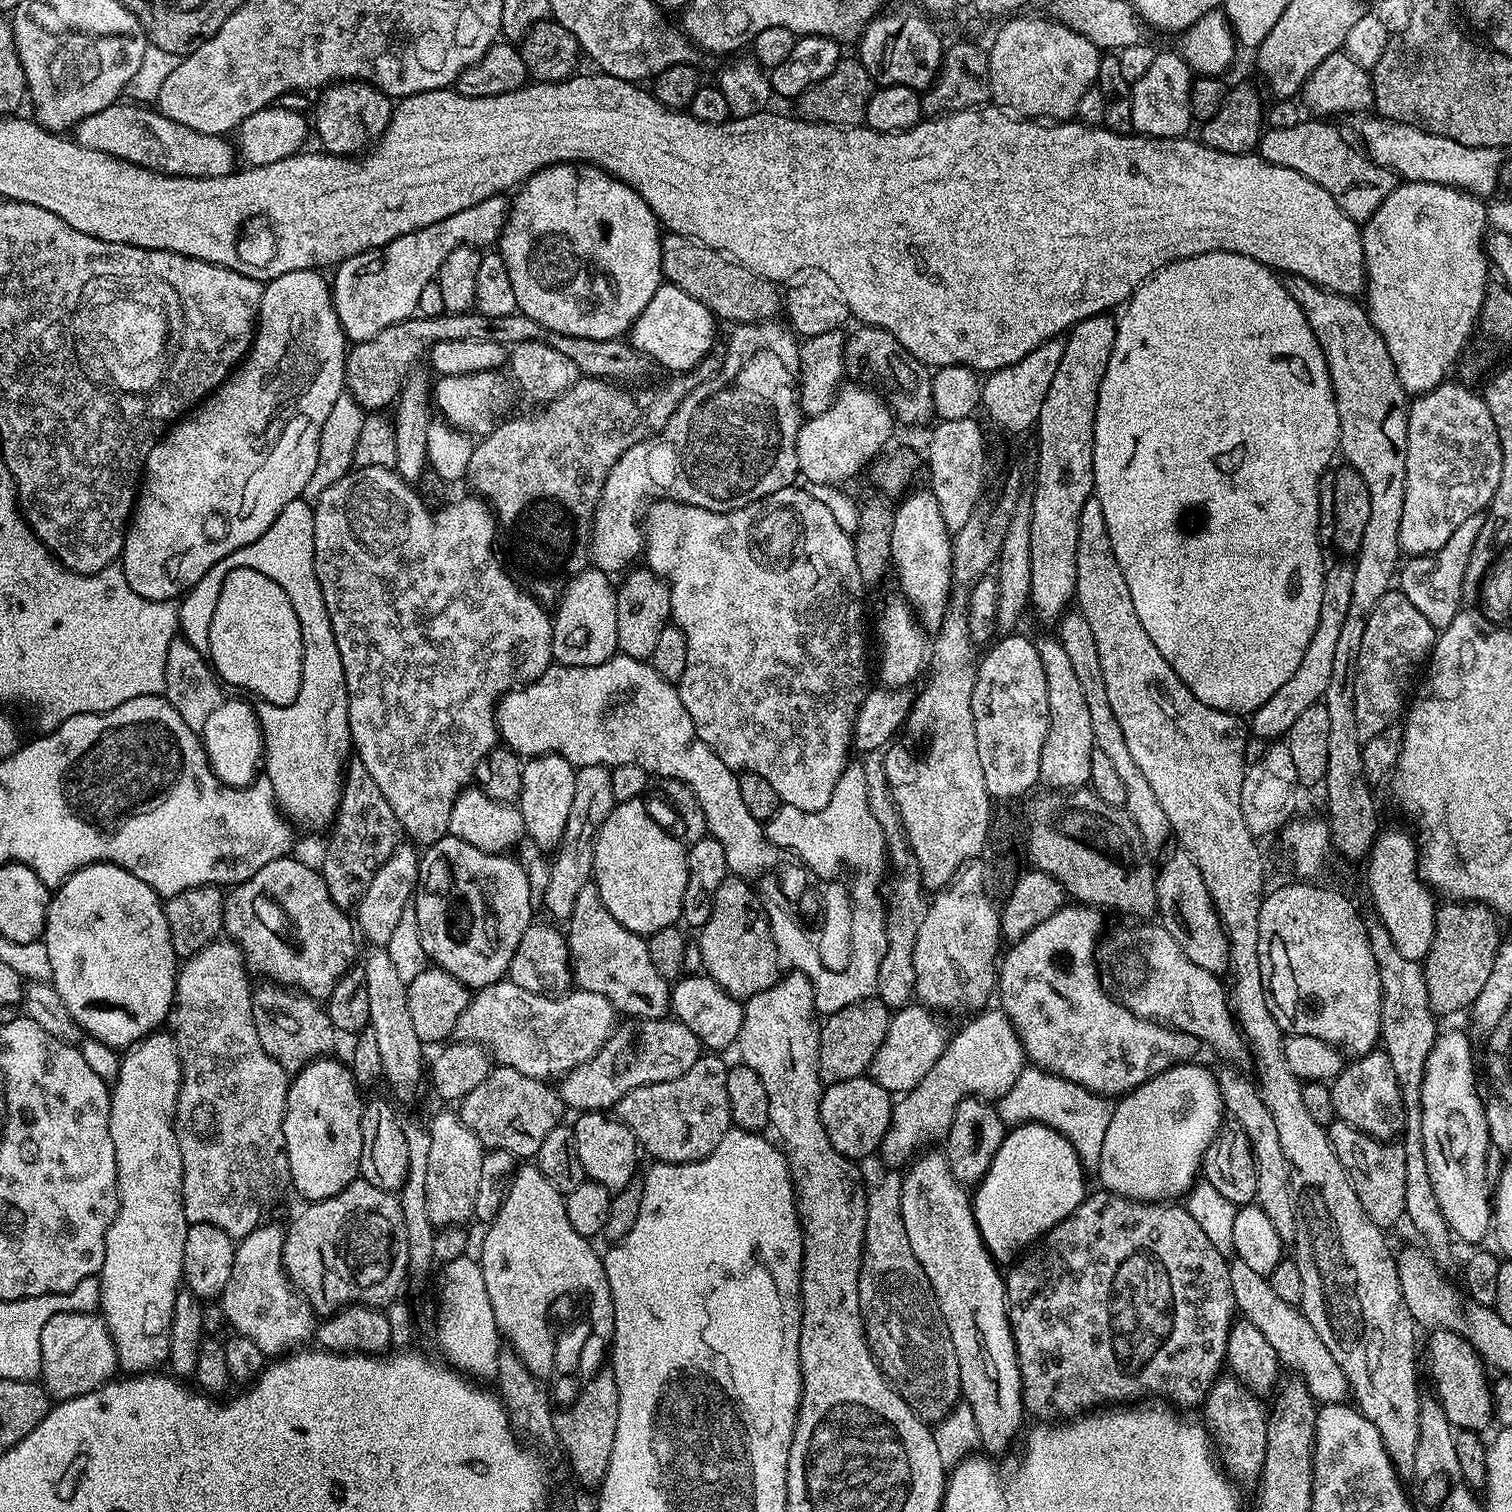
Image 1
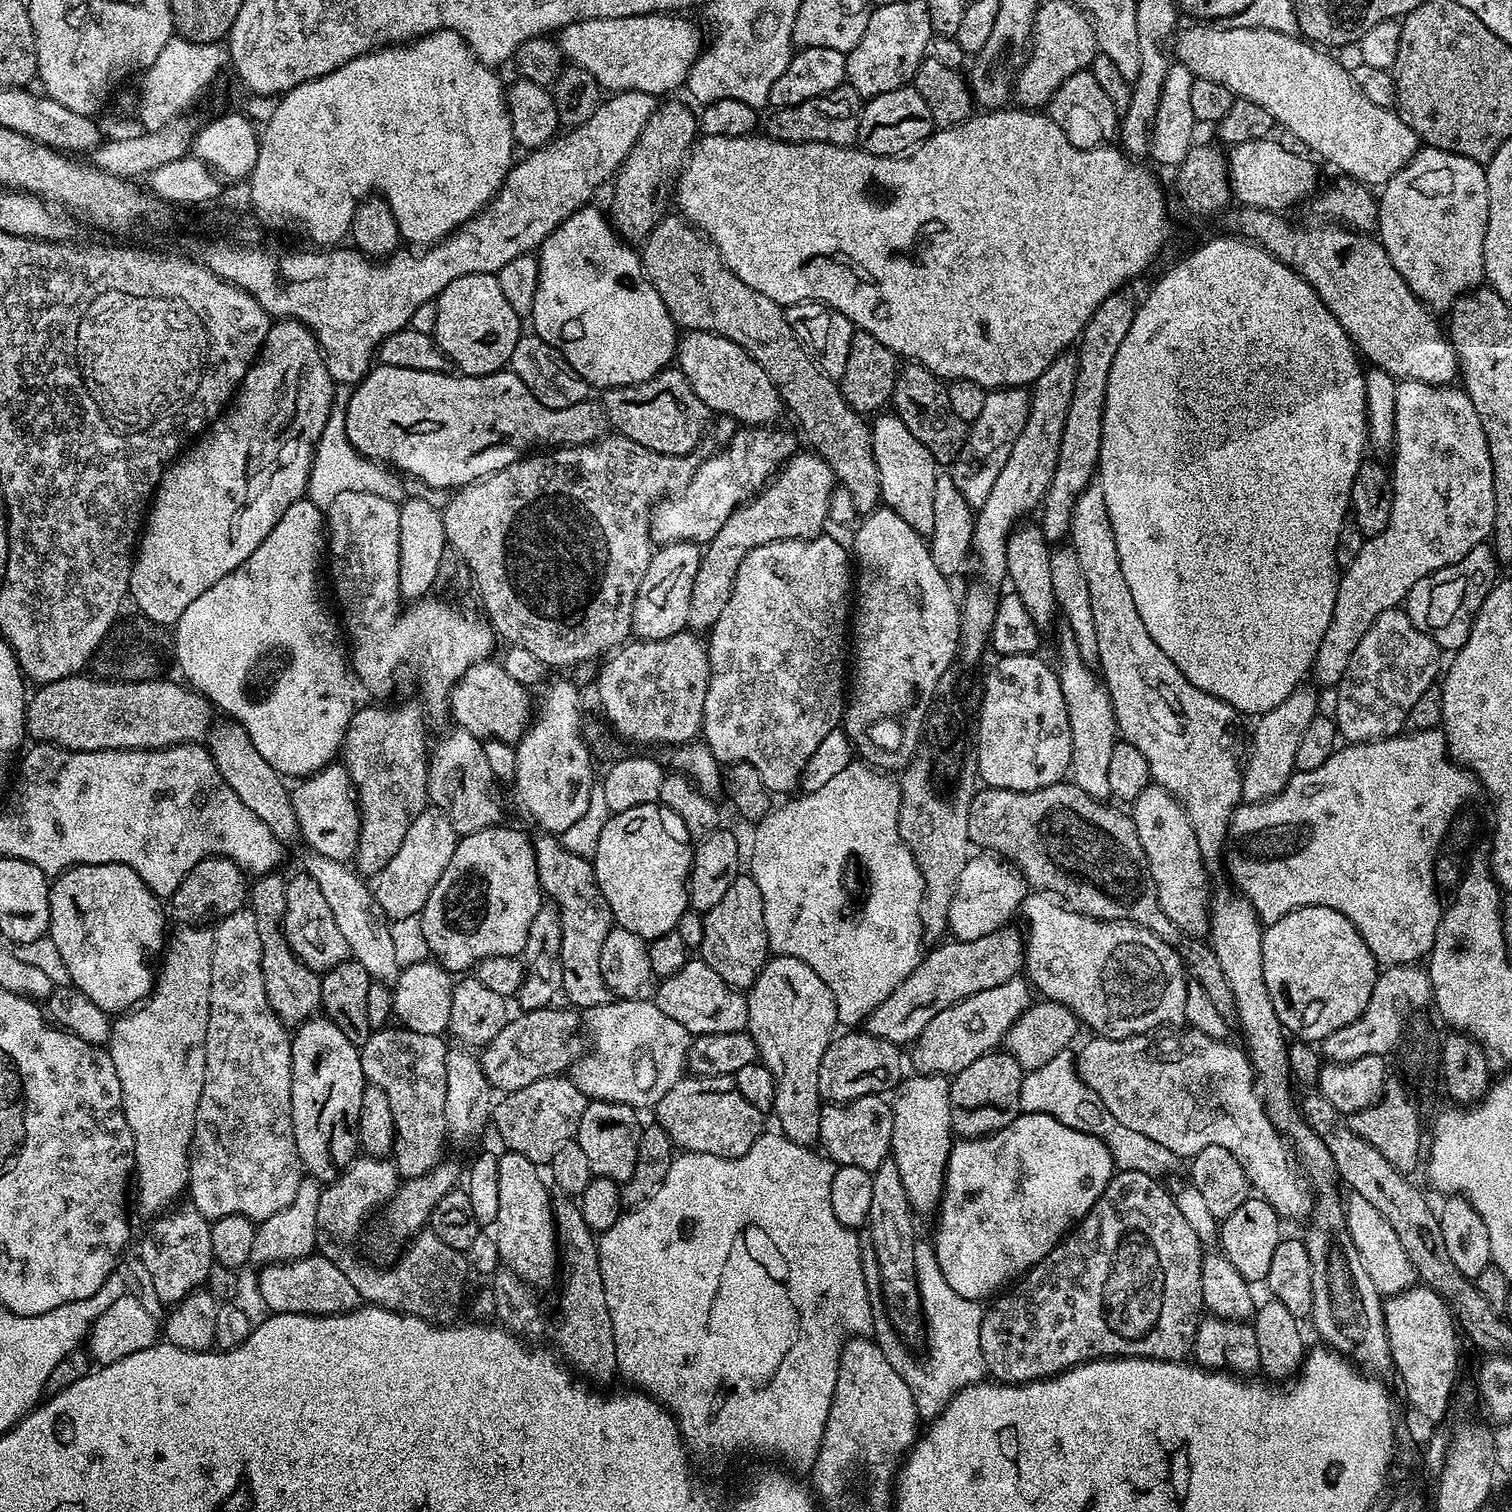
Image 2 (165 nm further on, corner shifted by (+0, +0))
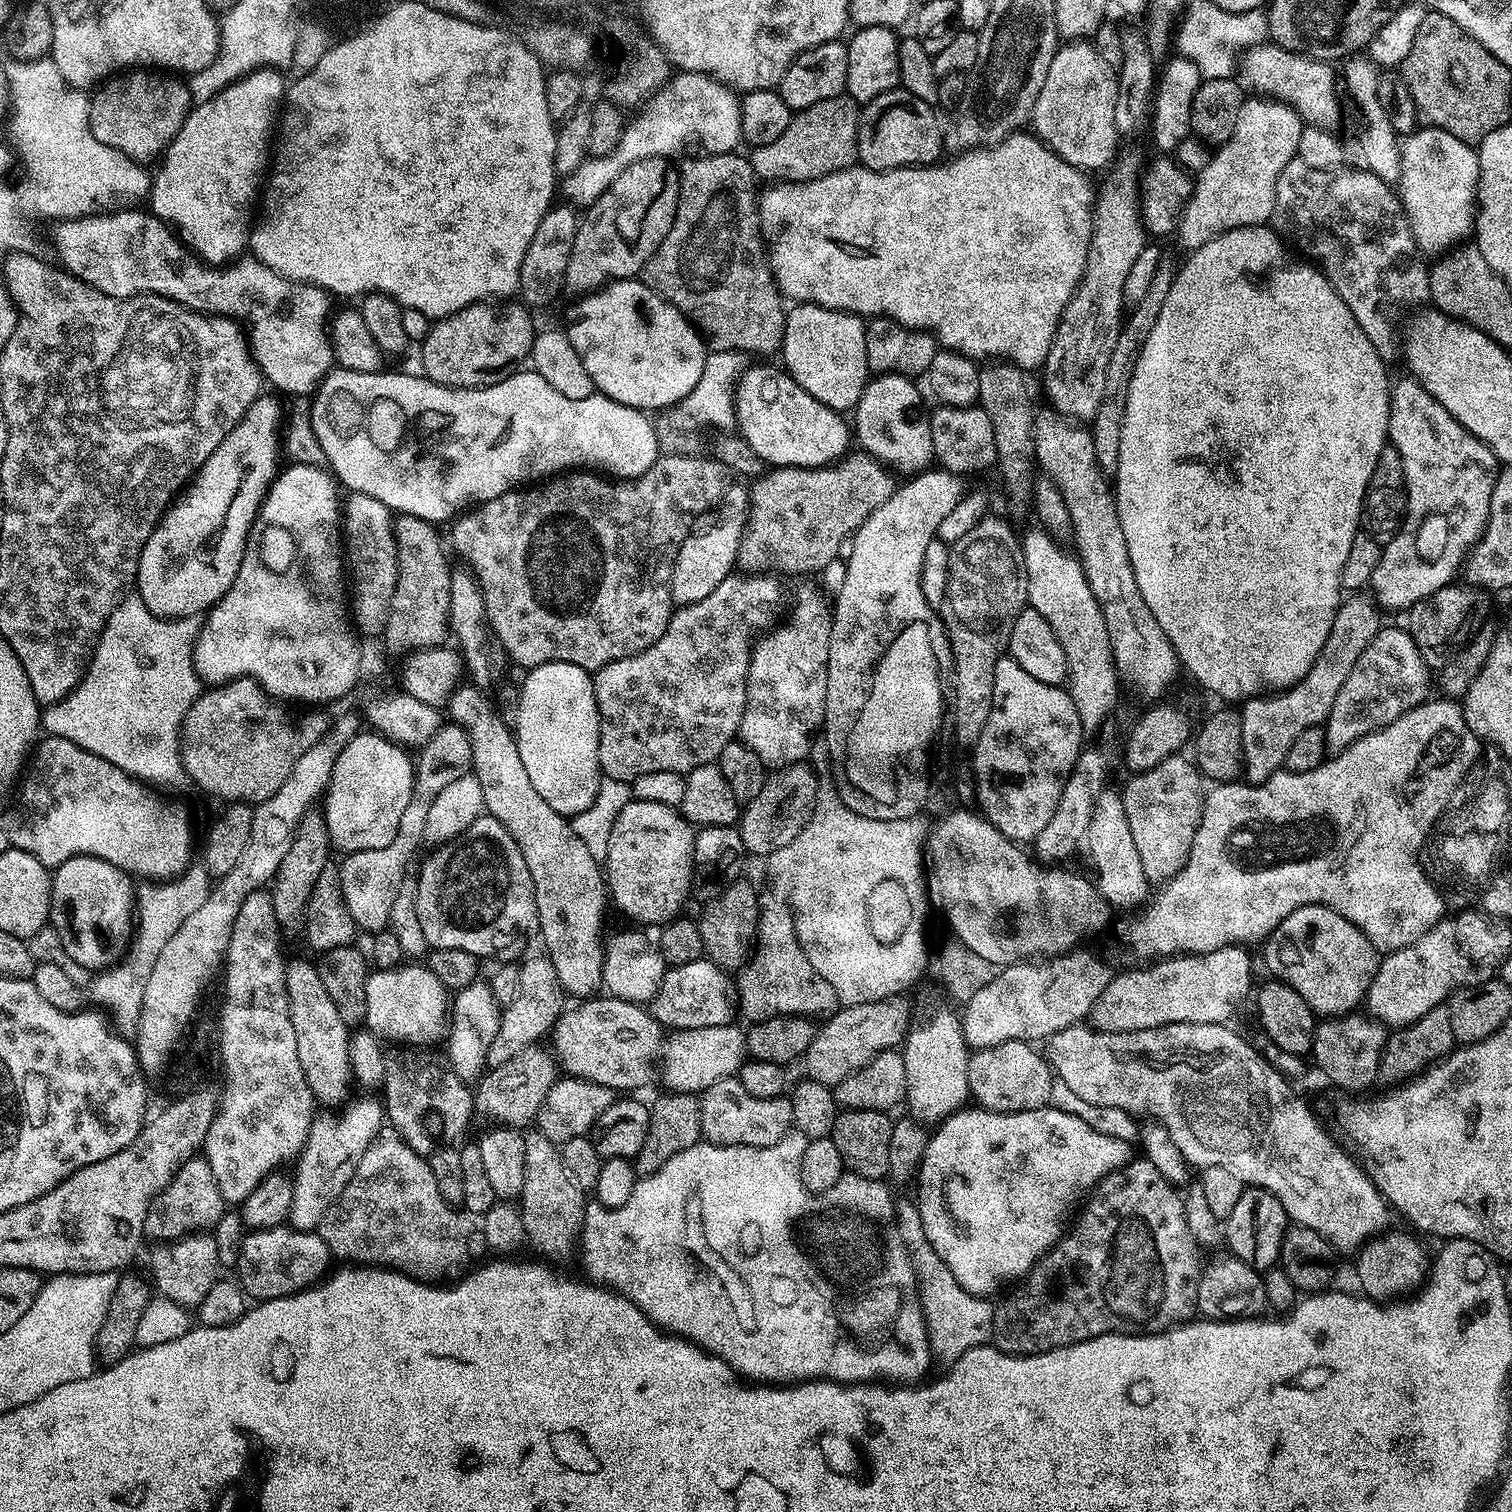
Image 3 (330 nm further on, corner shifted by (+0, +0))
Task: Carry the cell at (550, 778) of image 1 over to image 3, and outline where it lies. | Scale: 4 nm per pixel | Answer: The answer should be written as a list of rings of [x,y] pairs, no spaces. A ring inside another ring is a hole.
[[[550,662],[531,669],[525,676],[528,677],[519,685],[520,697],[514,707],[514,735],[518,754],[522,754],[522,766],[526,766],[526,775],[534,790],[538,790],[538,795],[553,810],[569,818],[577,816],[586,810],[586,806],[590,806],[590,802],[594,802],[602,775],[598,758],[600,715],[592,685],[593,673],[570,662]]]

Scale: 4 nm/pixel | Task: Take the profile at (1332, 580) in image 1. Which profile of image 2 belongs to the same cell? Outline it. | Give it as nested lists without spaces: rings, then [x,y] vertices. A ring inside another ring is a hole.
[[[1402,380],[1396,386],[1396,401],[1394,402],[1394,430],[1396,431],[1396,447],[1390,457],[1390,475],[1392,478],[1392,509],[1390,510],[1390,522],[1384,532],[1365,539],[1361,543],[1356,557],[1351,564],[1343,569],[1338,580],[1336,601],[1334,602],[1334,614],[1330,618],[1330,626],[1322,638],[1322,646],[1318,646],[1316,660],[1312,663],[1311,675],[1322,687],[1328,690],[1335,689],[1339,684],[1342,674],[1346,674],[1346,666],[1350,666],[1350,658],[1354,658],[1354,650],[1358,650],[1358,642],[1362,642],[1362,634],[1370,630],[1370,626],[1386,610],[1403,605],[1408,599],[1408,591],[1422,578],[1426,578],[1432,572],[1437,572],[1447,564],[1458,562],[1474,550],[1474,546],[1485,543],[1491,537],[1492,527],[1496,521],[1496,499],[1494,498],[1494,470],[1492,469],[1492,455],[1490,446],[1486,442],[1486,430],[1478,418],[1478,410],[1474,410],[1474,402],[1470,402],[1467,392],[1460,386],[1445,386],[1442,384],[1427,384],[1417,380]]]

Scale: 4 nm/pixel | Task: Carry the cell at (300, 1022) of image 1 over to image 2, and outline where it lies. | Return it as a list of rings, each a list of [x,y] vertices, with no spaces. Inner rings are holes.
[[[273,870],[261,875],[251,885],[250,907],[254,922],[258,922],[258,938],[262,938],[262,982],[266,982],[266,998],[285,1026],[299,1026],[321,1011],[322,986],[320,976],[296,956],[284,933],[284,915],[288,901],[288,880]]]

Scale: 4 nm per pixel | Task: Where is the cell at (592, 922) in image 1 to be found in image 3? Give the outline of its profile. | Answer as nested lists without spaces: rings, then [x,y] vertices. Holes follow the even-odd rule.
[[[460,686],[452,693],[446,705],[446,712],[452,715],[451,723],[461,728],[468,736],[472,751],[471,775],[475,776],[478,786],[482,788],[484,812],[492,816],[518,842],[518,850],[522,850],[522,858],[526,858],[526,866],[530,870],[530,878],[534,886],[534,902],[538,906],[538,936],[544,939],[543,951],[554,962],[554,974],[558,974],[558,982],[564,987],[569,997],[592,998],[601,991],[603,980],[604,949],[599,932],[604,928],[604,911],[610,908],[610,897],[606,883],[606,873],[601,861],[596,860],[590,850],[582,843],[582,838],[574,834],[569,817],[558,814],[534,790],[530,778],[526,775],[526,766],[522,766],[522,754],[518,754],[516,737],[513,729],[503,720],[501,713],[494,707],[493,701],[481,689],[473,686]]]

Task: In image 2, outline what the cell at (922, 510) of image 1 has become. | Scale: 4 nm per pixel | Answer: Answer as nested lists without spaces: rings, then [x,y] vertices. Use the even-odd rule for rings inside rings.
[[[895,414],[877,415],[871,421],[872,449],[875,461],[878,462],[880,478],[880,498],[887,507],[893,508],[918,534],[931,537],[934,530],[934,486],[938,475],[938,465],[930,450],[906,430],[906,422],[902,422]]]

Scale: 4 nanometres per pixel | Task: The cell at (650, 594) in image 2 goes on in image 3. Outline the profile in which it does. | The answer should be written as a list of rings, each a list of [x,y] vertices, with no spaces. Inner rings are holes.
[[[740,482],[729,483],[724,491],[718,507],[715,509],[716,524],[708,524],[705,528],[697,527],[682,542],[678,550],[678,558],[674,562],[672,571],[672,603],[676,606],[702,602],[706,594],[714,594],[718,586],[728,576],[733,575],[736,568],[736,555],[740,549],[740,539],[744,533],[744,527],[748,524],[748,501],[750,492]]]

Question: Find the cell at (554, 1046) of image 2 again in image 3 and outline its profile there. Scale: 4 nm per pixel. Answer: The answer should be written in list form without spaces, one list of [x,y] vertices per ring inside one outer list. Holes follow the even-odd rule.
[[[609,994],[601,995],[599,998],[588,998],[577,1004],[580,1004],[577,1008],[569,1007],[561,1012],[556,1027],[550,1033],[550,1052],[555,1063],[563,1071],[565,1068],[568,1071],[565,1073],[569,1077],[601,1084],[620,1094],[628,1094],[631,1093],[628,1092],[631,1088],[642,1087],[652,1076],[652,1058],[655,1054],[657,1057],[662,1046],[662,1025],[652,1017],[647,1007],[639,1003],[617,1000]]]

